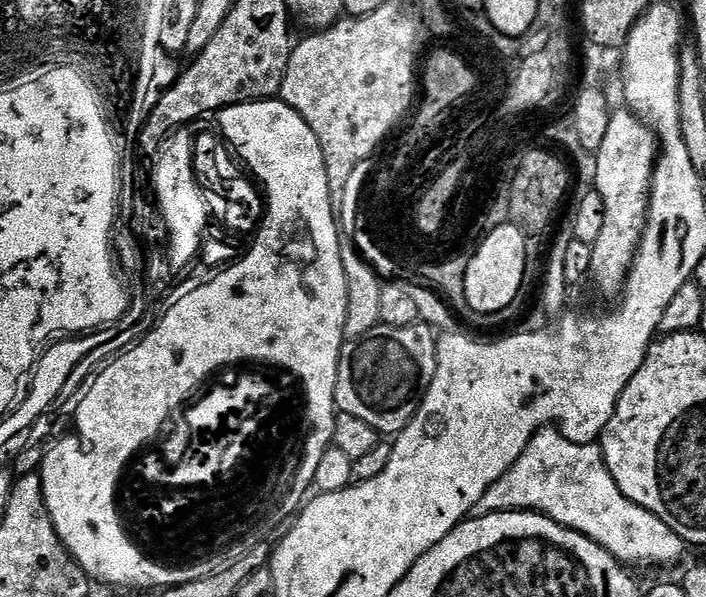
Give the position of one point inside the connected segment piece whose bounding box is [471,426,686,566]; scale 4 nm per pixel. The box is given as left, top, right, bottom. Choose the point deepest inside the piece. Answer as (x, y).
(570, 483)

